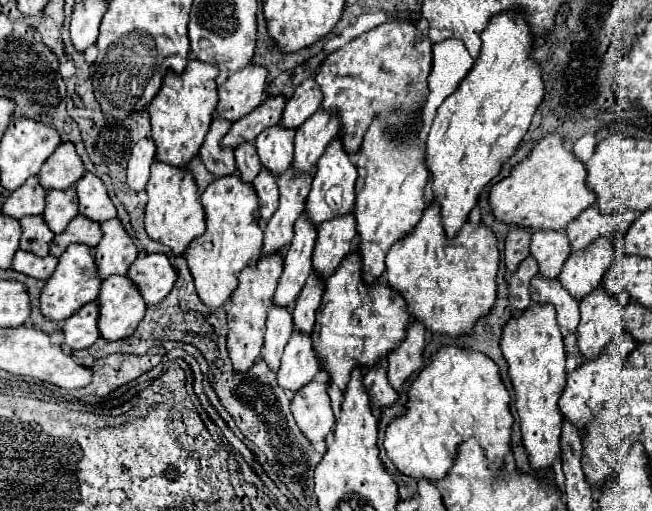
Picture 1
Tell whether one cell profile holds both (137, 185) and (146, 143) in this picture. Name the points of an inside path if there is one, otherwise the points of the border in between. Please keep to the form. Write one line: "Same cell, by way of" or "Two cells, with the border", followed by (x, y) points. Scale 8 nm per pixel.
Same cell, by way of (141, 164)

